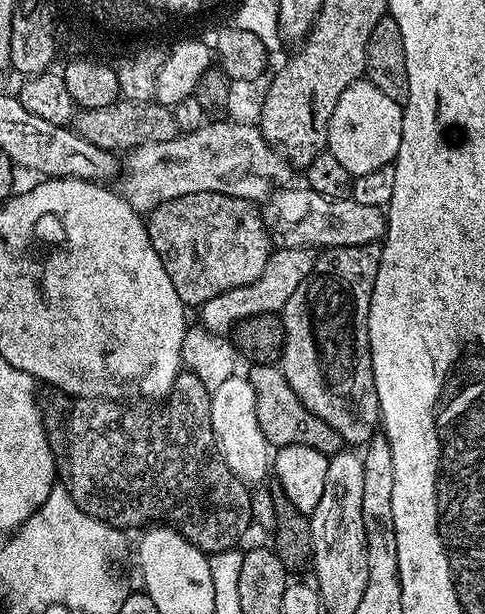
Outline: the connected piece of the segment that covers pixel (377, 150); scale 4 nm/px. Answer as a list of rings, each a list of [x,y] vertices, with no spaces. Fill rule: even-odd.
[[[367,77],[354,80],[353,83],[338,97],[338,105],[334,107],[334,113],[328,126],[327,151],[342,164],[350,174],[355,177],[374,173],[374,169],[382,169],[395,164],[396,154],[402,145],[402,117],[404,107],[394,97],[386,97],[378,85],[374,85]]]

